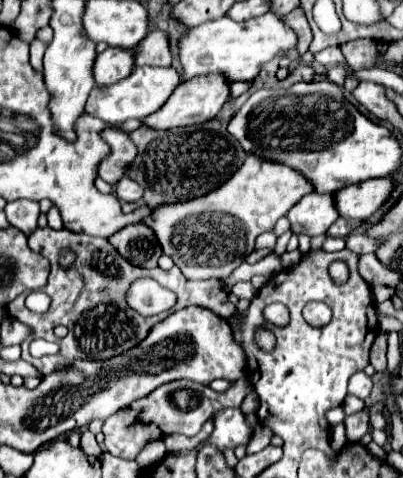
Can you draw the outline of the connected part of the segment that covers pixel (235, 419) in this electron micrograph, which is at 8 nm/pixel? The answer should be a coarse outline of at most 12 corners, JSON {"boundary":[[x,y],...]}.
{"boundary":[[240,409],[214,417],[214,433],[204,441],[220,453],[246,445],[252,427]]}

